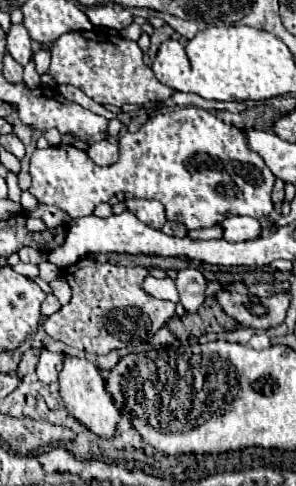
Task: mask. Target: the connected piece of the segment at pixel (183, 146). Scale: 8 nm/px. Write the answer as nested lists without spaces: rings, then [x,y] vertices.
[[[194,106],[174,108],[172,112],[156,110],[138,132],[126,132],[120,138],[120,158],[116,164],[108,168],[92,164],[88,154],[74,146],[50,146],[46,150],[36,150],[32,154],[30,176],[30,192],[38,198],[38,202],[58,206],[70,218],[90,216],[100,202],[108,202],[118,192],[128,192],[136,198],[160,200],[166,208],[166,218],[186,224],[188,230],[220,224],[224,218],[234,214],[252,216],[260,220],[266,218],[274,208],[270,198],[274,188],[274,174],[268,170],[260,154],[256,154],[248,146],[248,138],[244,138],[244,132],[236,126],[224,124],[212,112]]]

